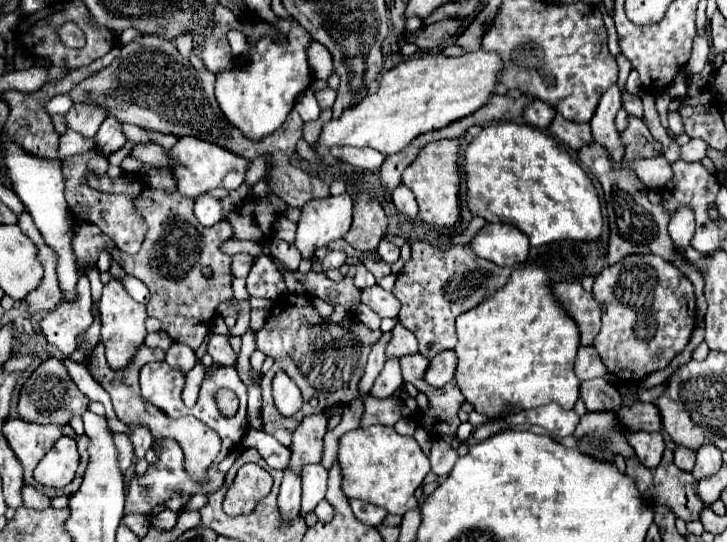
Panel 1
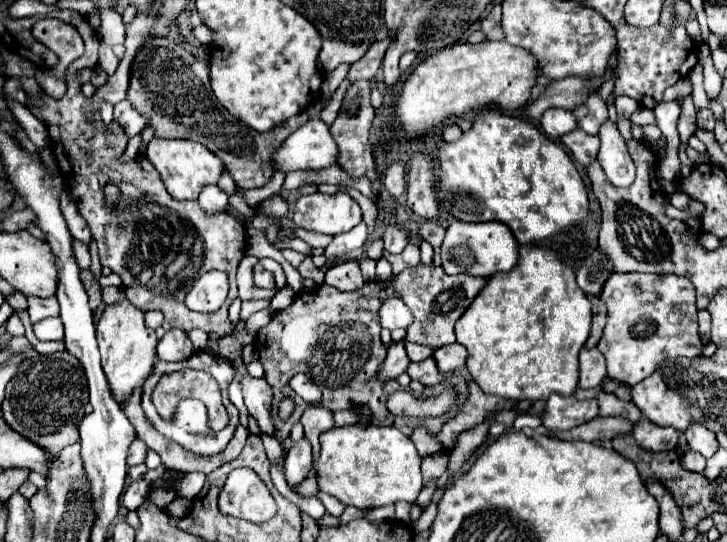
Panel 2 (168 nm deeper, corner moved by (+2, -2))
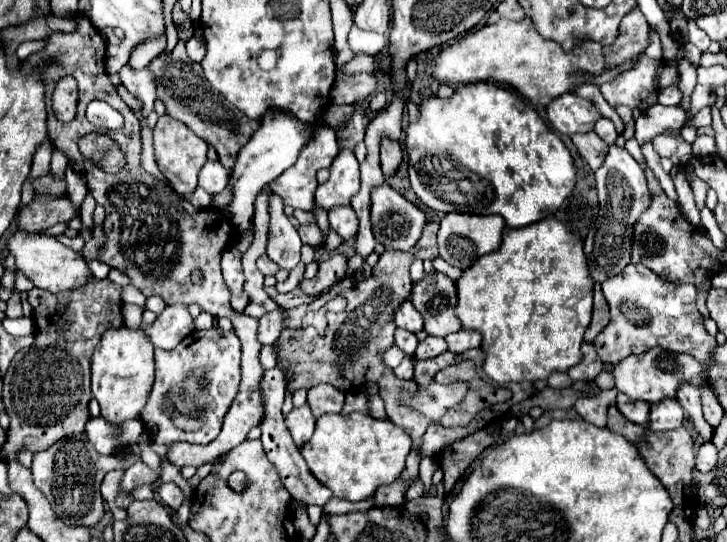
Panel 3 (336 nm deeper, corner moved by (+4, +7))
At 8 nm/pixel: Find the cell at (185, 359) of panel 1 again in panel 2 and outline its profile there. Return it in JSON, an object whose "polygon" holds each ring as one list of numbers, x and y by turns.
{"polygon":[[170,329,158,341,158,357,162,361,184,361,194,353,192,341,188,339,182,329]]}

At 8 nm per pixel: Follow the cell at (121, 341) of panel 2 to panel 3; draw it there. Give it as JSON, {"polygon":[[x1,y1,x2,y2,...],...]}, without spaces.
{"polygon":[[108,328,92,356,92,396,98,400,102,416,114,424,138,418,154,382,154,346,146,338,146,328]]}

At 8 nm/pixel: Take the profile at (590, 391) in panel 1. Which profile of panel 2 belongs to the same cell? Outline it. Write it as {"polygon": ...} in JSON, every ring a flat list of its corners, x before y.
{"polygon":[[602,391,598,395,598,403,600,403,600,415,602,417,606,417,606,415,608,417,626,417,632,425,636,425,640,421,640,417,642,417,640,409,634,403,622,401,616,395,606,393,606,391]]}

